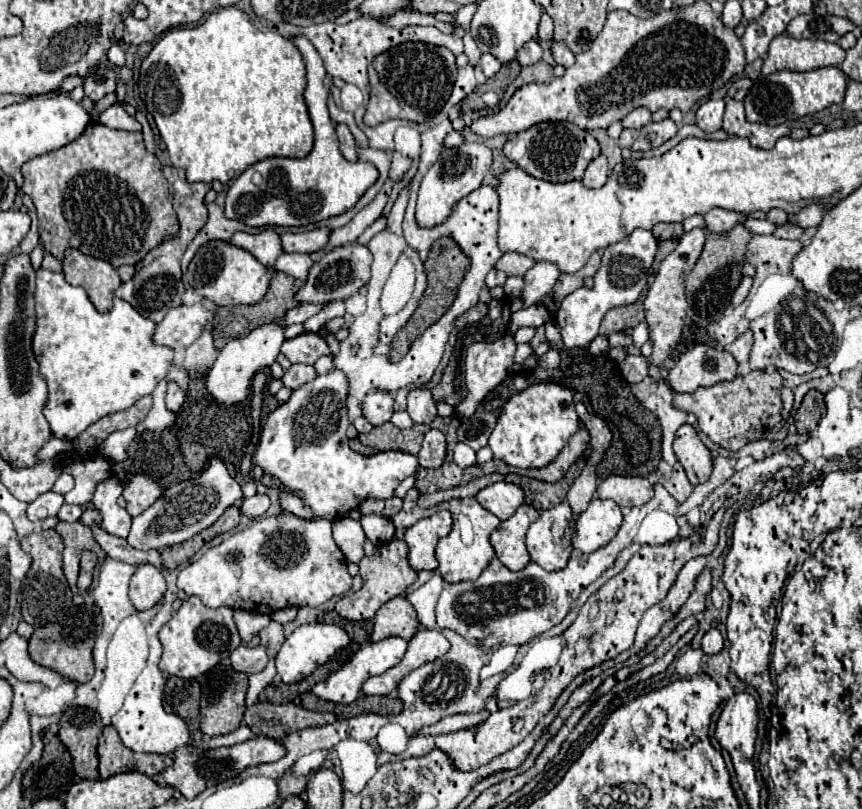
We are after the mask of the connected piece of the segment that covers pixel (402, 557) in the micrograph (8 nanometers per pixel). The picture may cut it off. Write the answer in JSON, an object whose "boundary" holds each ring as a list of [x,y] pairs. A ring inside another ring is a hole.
{"boundary":[[[392,540],[392,542],[384,544],[384,546],[378,546],[378,548],[376,548],[376,554],[374,554],[372,558],[364,556],[358,566],[360,566],[360,574],[362,574],[362,578],[364,578],[362,590],[358,590],[358,592],[354,592],[354,594],[348,594],[348,596],[342,596],[342,598],[336,602],[336,612],[338,612],[342,618],[346,618],[346,620],[358,620],[358,622],[362,622],[362,620],[374,618],[376,610],[378,610],[384,602],[388,602],[388,600],[392,600],[392,598],[404,594],[406,588],[408,588],[408,586],[416,580],[416,576],[418,576],[416,570],[412,570],[410,564],[408,564],[408,546],[406,546],[404,540]]]}

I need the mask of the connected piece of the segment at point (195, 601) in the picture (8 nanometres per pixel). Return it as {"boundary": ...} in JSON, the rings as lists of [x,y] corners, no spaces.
{"boundary":[[[190,596],[188,600],[182,602],[180,610],[170,618],[168,624],[162,626],[160,630],[160,642],[164,646],[164,654],[162,654],[162,660],[160,660],[160,668],[168,674],[174,674],[174,676],[180,676],[180,678],[196,678],[204,672],[208,672],[210,668],[214,668],[222,658],[228,656],[228,646],[230,642],[234,642],[234,648],[238,648],[242,644],[242,638],[236,630],[236,624],[234,624],[234,618],[232,618],[234,610],[232,608],[226,608],[226,606],[220,606],[220,608],[208,608],[202,604],[202,600],[198,596]]]}

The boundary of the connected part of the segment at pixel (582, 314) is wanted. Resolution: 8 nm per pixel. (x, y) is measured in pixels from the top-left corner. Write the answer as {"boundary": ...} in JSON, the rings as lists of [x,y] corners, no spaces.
{"boundary":[[[636,230],[628,238],[610,244],[602,254],[602,266],[598,274],[594,276],[594,288],[578,288],[572,294],[568,294],[558,312],[556,322],[560,326],[562,338],[566,348],[584,348],[592,336],[598,336],[598,326],[602,322],[602,316],[616,306],[626,306],[638,300],[640,292],[644,290],[648,282],[648,270],[652,268],[654,256],[656,256],[658,240],[648,230]]]}

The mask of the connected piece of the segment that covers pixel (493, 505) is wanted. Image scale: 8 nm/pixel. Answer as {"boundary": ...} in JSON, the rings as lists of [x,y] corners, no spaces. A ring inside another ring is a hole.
{"boundary":[[[496,482],[486,486],[476,494],[476,500],[496,514],[500,520],[508,520],[518,506],[524,502],[524,490],[518,484],[508,484],[508,482]]]}

